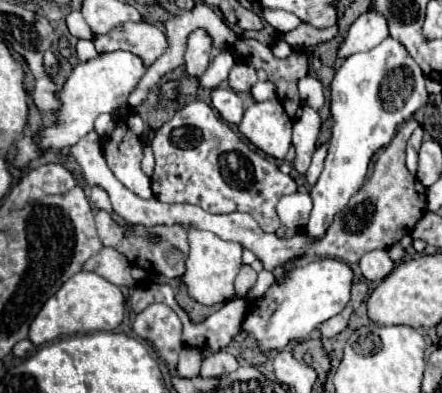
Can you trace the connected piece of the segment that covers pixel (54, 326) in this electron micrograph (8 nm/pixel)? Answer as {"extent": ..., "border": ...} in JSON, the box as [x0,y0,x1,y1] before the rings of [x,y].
{"extent":[29,271,125,345],"border":[[[79,271],[67,279],[61,289],[45,301],[37,317],[29,327],[29,341],[33,345],[43,345],[65,335],[75,333],[93,333],[93,331],[113,331],[119,327],[125,315],[125,299],[117,285],[99,277],[97,273]]]}

